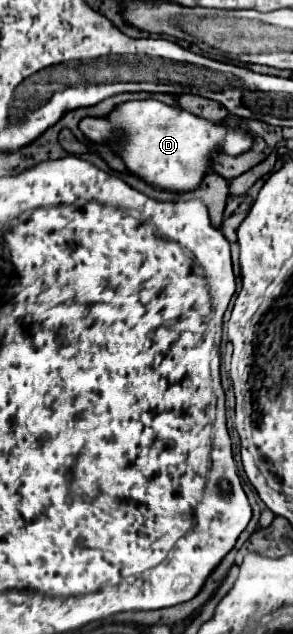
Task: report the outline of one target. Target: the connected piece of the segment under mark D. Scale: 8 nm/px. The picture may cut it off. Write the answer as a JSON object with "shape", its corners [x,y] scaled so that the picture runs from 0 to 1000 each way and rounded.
{"shape":[[[529,155],[420,161],[365,183],[290,183],[270,192],[270,205],[311,224],[379,230],[447,274],[570,303],[659,303],[686,297],[734,240],[816,246],[863,233],[870,218],[870,208],[816,199],[816,186],[782,183],[754,192],[727,192]]]}

